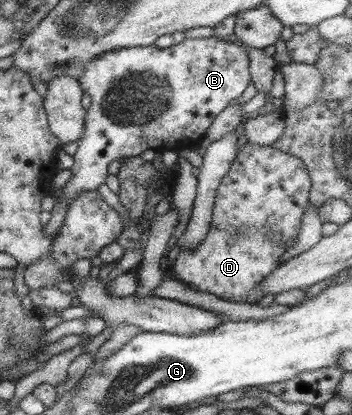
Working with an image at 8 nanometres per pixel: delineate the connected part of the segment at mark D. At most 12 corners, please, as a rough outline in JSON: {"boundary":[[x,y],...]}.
{"boundary":[[247,142],[210,233],[179,247],[195,290],[257,304],[301,234],[309,169]]}

